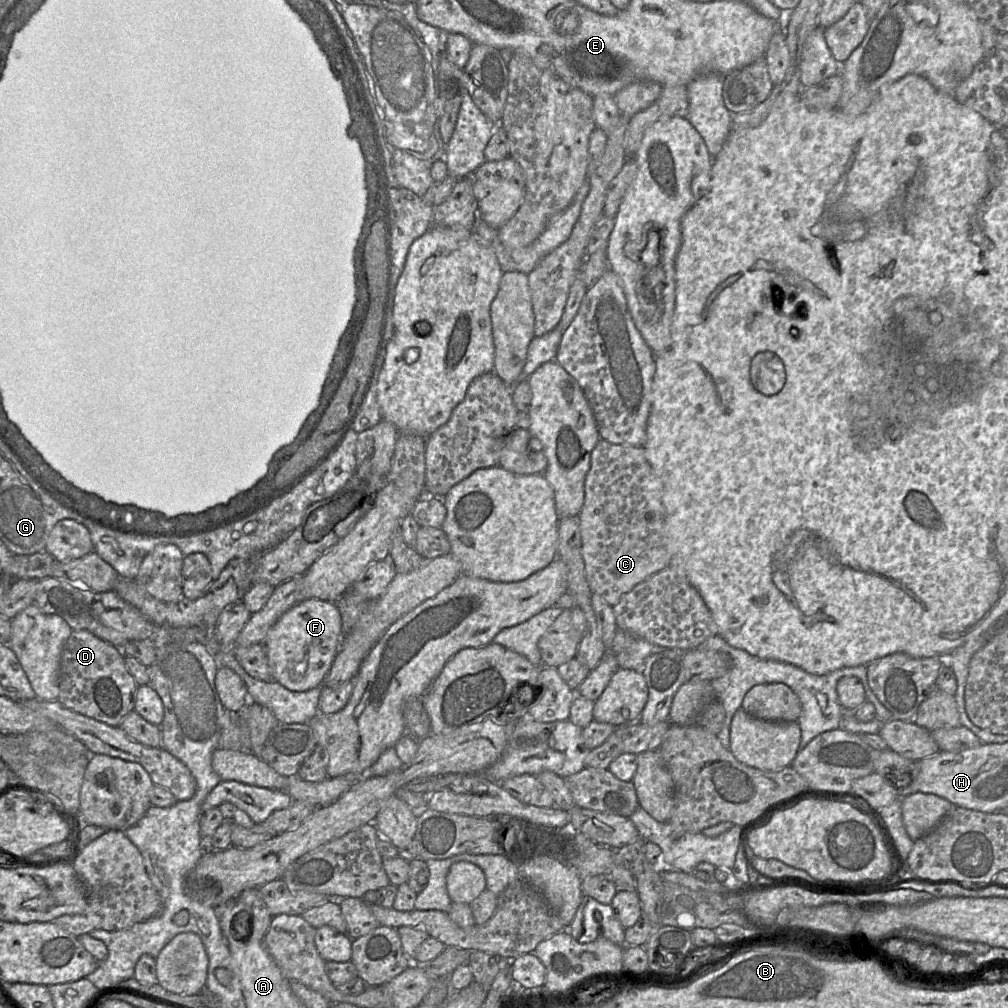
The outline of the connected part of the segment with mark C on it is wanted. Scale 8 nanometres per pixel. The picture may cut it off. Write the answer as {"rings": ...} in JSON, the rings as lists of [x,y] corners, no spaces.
{"rings":[[[600,438],[591,452],[590,468],[587,472],[584,483],[584,502],[578,514],[581,532],[581,554],[584,561],[585,578],[592,593],[598,594],[611,607],[615,606],[623,594],[629,592],[637,584],[648,579],[655,573],[669,566],[670,554],[666,547],[666,538],[664,536],[664,524],[666,511],[662,502],[663,484],[654,473],[650,463],[645,457],[645,452],[642,446],[631,446],[613,444]]]}

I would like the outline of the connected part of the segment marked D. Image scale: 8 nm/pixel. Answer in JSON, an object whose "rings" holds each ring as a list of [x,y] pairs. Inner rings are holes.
{"rings":[[[72,630],[63,645],[59,666],[59,696],[57,700],[63,706],[107,725],[119,726],[123,717],[134,708],[137,687],[137,683],[127,670],[120,648],[96,637],[88,630]]]}

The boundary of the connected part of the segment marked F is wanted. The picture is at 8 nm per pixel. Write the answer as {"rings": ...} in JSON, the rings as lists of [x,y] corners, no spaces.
{"rings":[[[310,598],[287,610],[262,642],[272,679],[288,690],[304,692],[324,684],[343,641],[342,619],[335,602]]]}

